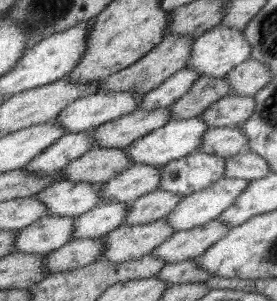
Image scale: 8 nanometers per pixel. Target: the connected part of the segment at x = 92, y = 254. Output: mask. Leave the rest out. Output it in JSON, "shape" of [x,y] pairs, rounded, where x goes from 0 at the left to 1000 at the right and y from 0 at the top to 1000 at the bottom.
{"shape":[[[372,784],[274,791],[245,801],[245,811],[209,831],[173,841],[155,857],[155,884],[170,890],[181,914],[209,904],[253,904],[354,864],[375,821]]]}

